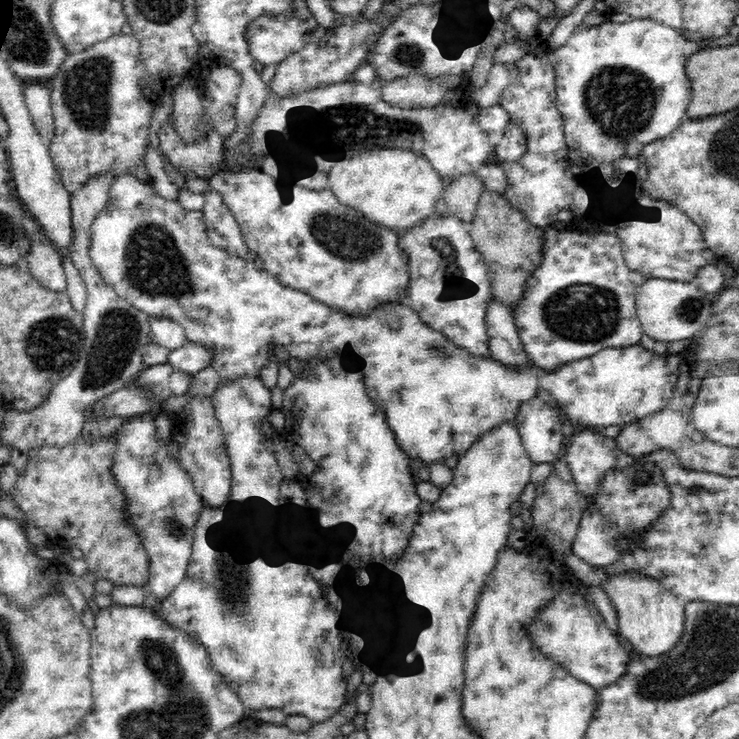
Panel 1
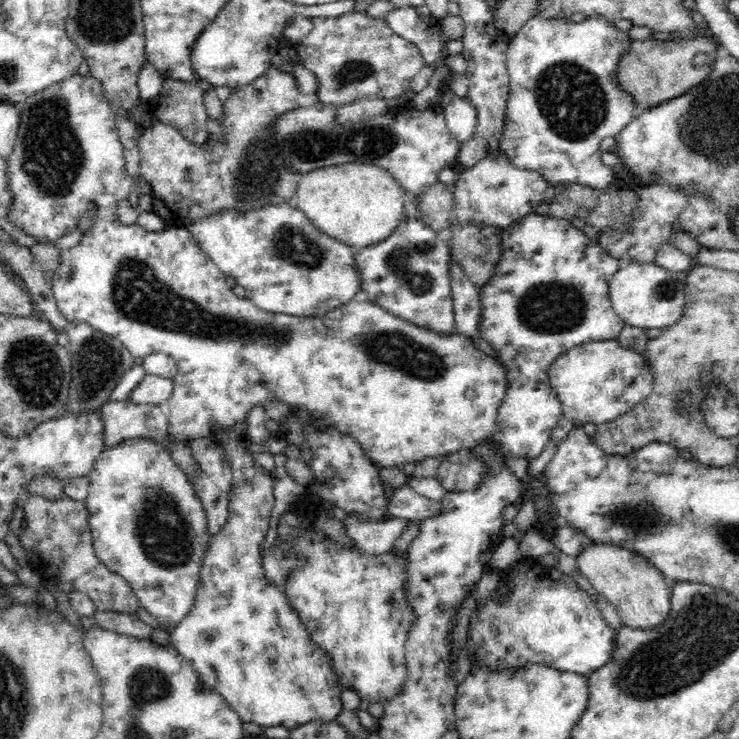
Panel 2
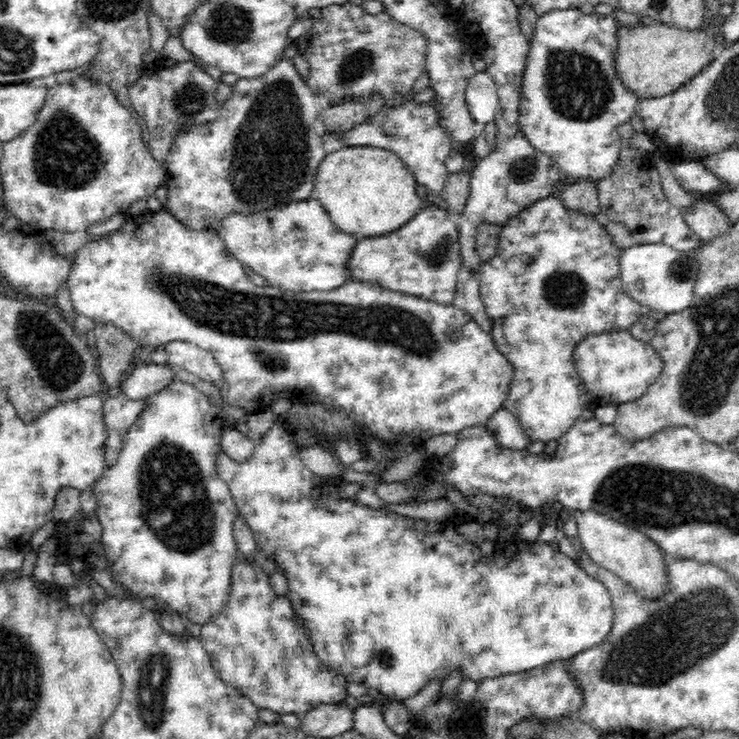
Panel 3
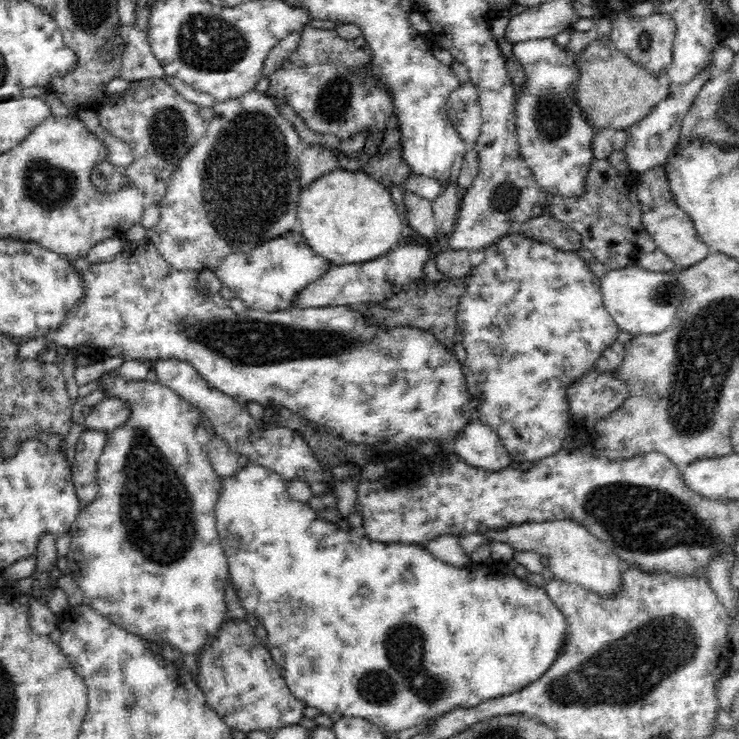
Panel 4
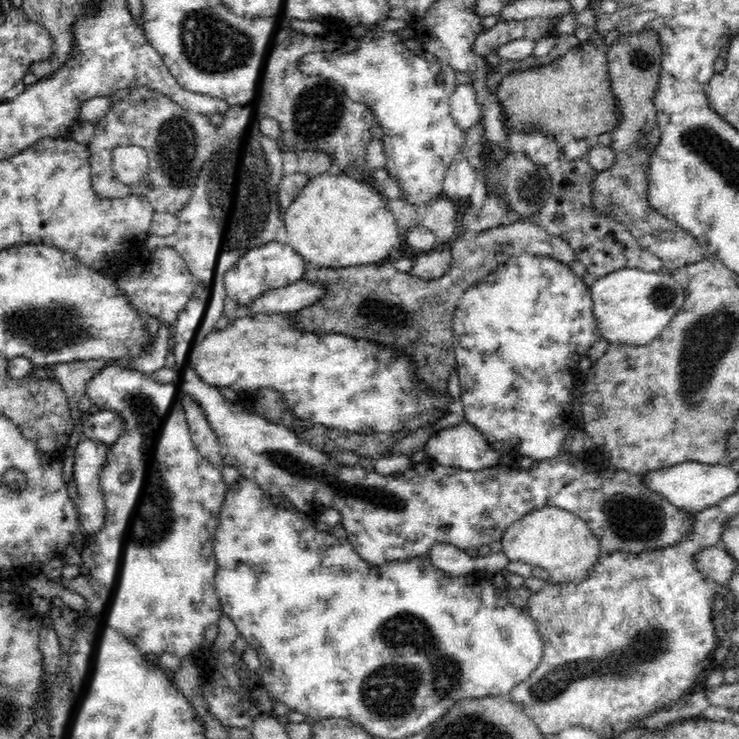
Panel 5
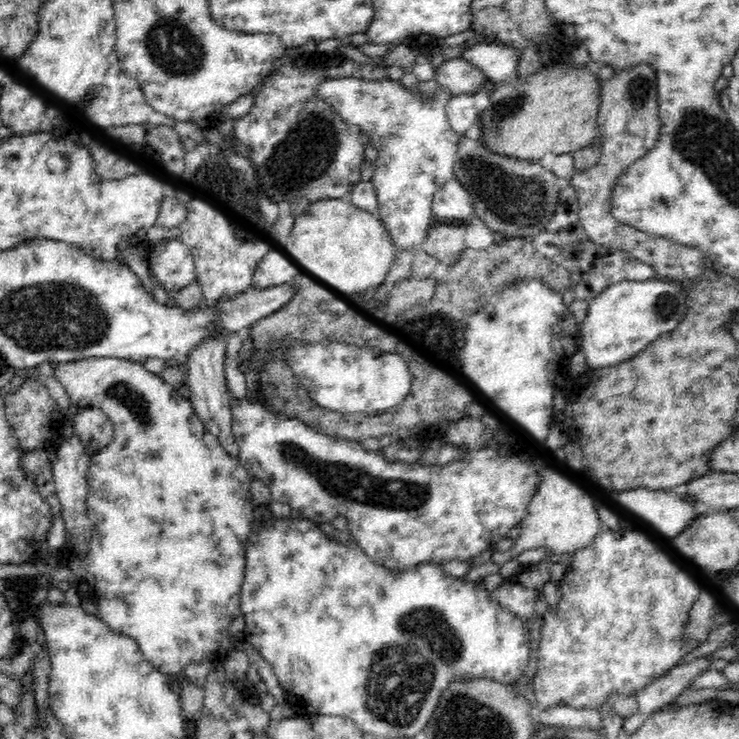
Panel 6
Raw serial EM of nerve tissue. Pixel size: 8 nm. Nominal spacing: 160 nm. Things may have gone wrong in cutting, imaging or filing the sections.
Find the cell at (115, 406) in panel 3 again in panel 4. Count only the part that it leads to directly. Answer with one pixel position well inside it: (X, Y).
(91, 443)

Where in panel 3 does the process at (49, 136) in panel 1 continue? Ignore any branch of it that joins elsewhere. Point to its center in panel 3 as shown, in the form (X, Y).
(8, 110)

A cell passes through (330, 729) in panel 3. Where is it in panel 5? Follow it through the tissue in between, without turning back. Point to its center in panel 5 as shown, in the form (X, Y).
(268, 734)

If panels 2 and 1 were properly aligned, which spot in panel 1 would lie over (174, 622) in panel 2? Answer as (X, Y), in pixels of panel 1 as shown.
(173, 601)

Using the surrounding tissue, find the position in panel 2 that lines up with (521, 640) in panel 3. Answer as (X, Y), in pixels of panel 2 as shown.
(502, 660)

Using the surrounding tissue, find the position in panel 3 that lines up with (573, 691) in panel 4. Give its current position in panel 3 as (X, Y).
(592, 671)

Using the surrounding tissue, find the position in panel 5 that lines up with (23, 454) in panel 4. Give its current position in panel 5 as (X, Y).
(31, 456)

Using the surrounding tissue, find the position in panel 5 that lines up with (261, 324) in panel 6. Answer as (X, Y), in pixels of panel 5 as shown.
(242, 330)

